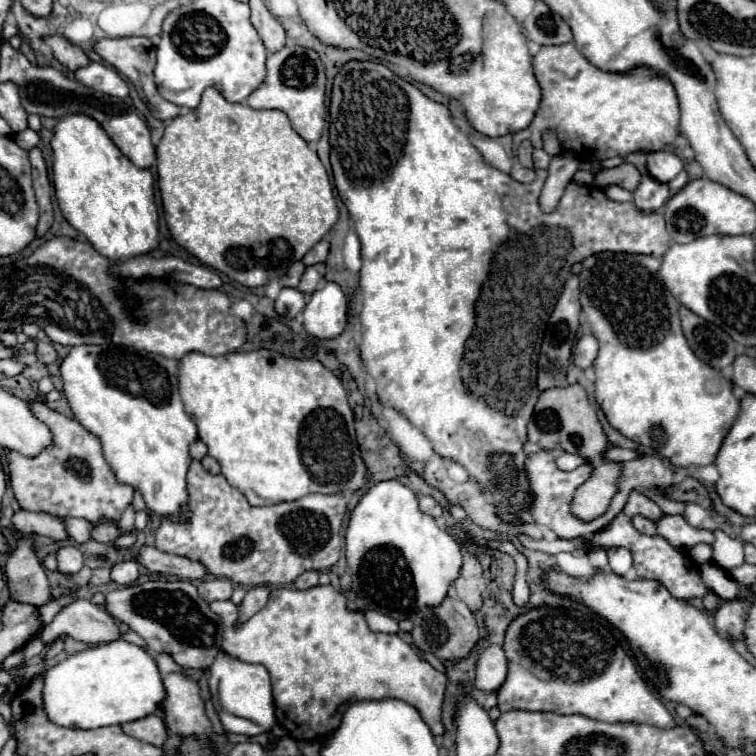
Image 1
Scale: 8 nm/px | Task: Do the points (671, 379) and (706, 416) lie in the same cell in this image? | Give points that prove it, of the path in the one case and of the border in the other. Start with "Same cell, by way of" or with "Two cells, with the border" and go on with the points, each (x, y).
Same cell, by way of (688, 394)

